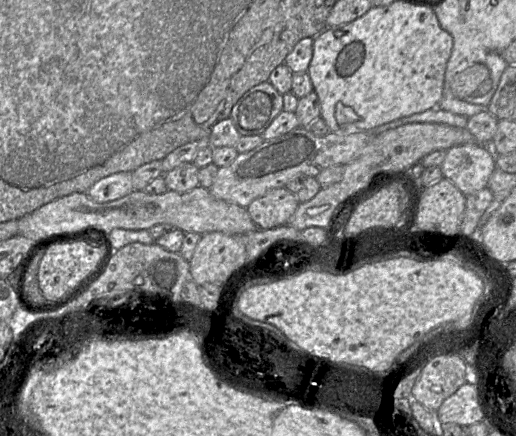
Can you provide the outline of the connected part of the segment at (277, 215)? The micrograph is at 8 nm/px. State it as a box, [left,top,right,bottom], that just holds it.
[246,187,299,229]

